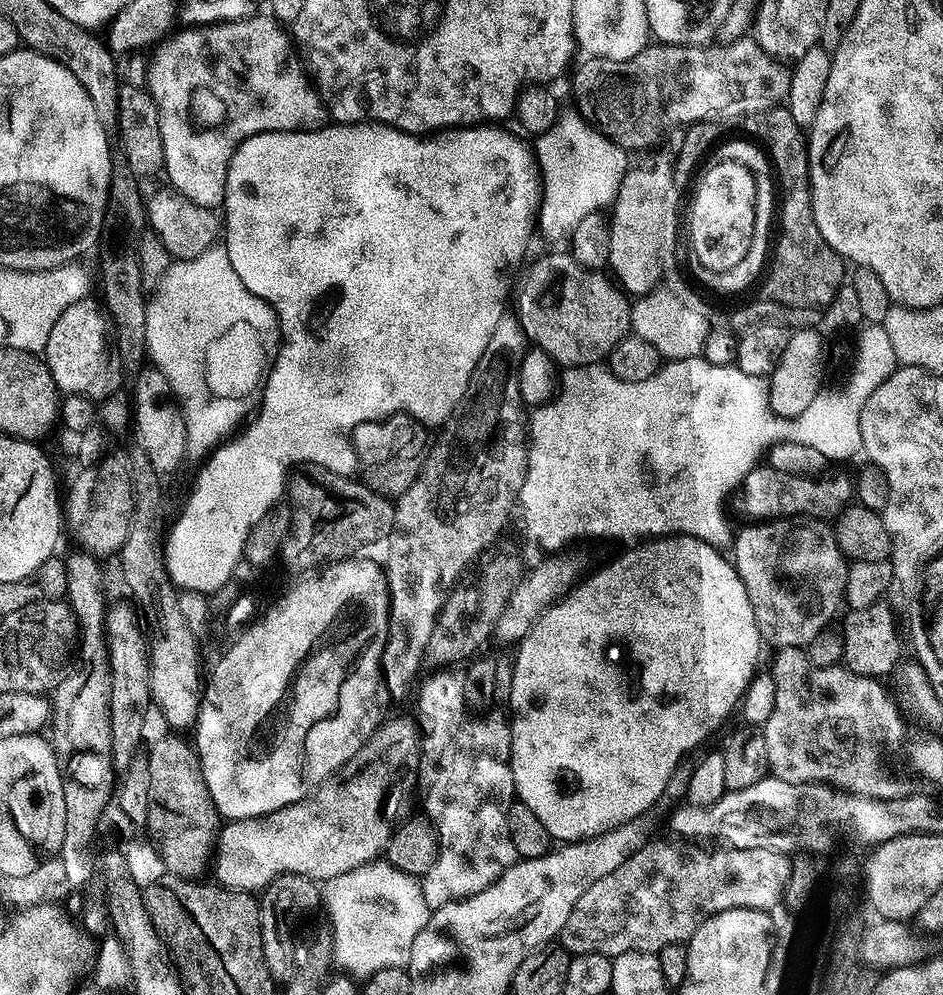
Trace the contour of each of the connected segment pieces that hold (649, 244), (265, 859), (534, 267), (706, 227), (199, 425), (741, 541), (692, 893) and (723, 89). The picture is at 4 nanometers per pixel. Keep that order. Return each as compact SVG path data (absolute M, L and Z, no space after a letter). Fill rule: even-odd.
M669 159L669 161L656 160L653 164L640 164L637 168L636 165L629 167L628 173L622 178L620 188L616 191L616 198L610 205L612 229L610 230L610 256L607 267L612 268L611 275L615 283L629 297L632 295L632 298L647 295L658 284L659 256L665 251L666 246L671 245L678 236L673 231L673 219L678 215L676 203L679 202L680 196L676 193L678 183L673 173L673 165L673 161Z
M411 719L408 720L386 720L381 723L360 747L358 754L354 754L354 758L332 773L306 798L265 816L227 821L219 829L214 843L215 883L221 888L256 894L283 872L327 882L330 878L338 878L338 874L346 874L377 859L387 849L392 829L401 815L400 807L404 804L404 791L408 784L400 775L407 770L408 763L410 768L418 748L417 725Z
M568 254L540 256L521 274L516 288L514 284L520 329L557 365L580 368L583 364L607 361L617 342L629 335L629 303L624 302L625 297L604 274L582 267ZM544 288L548 289L544 292Z
M726 161L712 164L704 172L704 178L696 186L696 207L687 209L692 227L686 230L687 243L700 252L702 266L712 271L726 271L746 258L754 234L755 196L758 185L751 170L737 167Z
M213 246L198 254L198 258L172 263L147 305L147 355L150 360L152 358L151 363L162 374L166 374L172 392L176 395L180 413L184 415L186 422L189 453L193 457L203 457L233 431L231 428L240 419L249 415L248 407L252 400L248 395L255 388L257 391L261 387L270 357L280 343L280 323L276 312L266 301L250 294L250 290L242 286L242 278L238 278L234 266L230 266L228 250L223 246Z
M773 518L748 522L734 536L734 563L742 586L746 586L746 598L754 606L754 622L758 622L761 641L776 644L777 649L803 649L823 628L833 623L832 615L842 608L844 587L849 561L842 554L835 531L825 521L815 518Z
M648 842L626 858L614 874L606 874L570 910L570 918L562 926L558 937L559 947L565 953L602 954L606 957L627 952L660 952L671 944L684 944L715 912L727 908L771 909L771 904L781 899L792 872L793 861L785 853L766 850L751 852L749 848L721 847L716 852L703 852L700 846L675 848L672 844Z
M740 36L734 41L705 47L678 47L649 44L626 60L587 57L572 78L572 96L577 115L599 130L612 144L627 152L654 145L667 132L683 129L701 121L725 125L736 118L750 118L754 113L781 105L788 95L791 73L778 72L767 66L768 58L755 39Z

